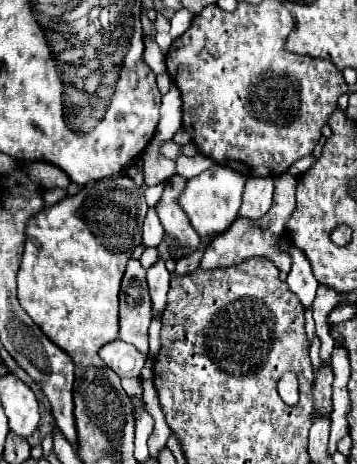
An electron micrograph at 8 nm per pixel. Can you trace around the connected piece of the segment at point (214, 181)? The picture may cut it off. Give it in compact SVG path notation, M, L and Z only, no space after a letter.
M214 165L212 169L186 181L182 195L178 197L178 205L182 205L192 227L198 231L200 237L224 233L234 223L234 219L238 217L238 207L242 203L244 183L246 183L244 175L222 165Z

